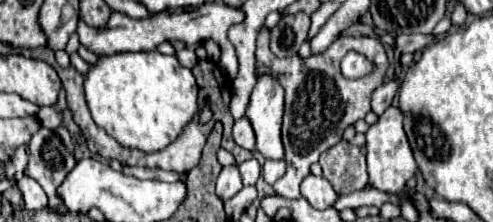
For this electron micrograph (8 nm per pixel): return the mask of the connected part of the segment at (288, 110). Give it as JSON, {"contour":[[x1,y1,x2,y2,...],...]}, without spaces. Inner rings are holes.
{"contour":[[260,28,258,46,256,46,256,72,264,74,264,66,268,74,276,74,278,82,284,88,284,124,282,124,282,142,286,148,286,174,274,184,274,192,284,198,302,198,300,184,310,174,310,164,318,162,318,156,338,144,342,140,342,132,364,118,370,112,372,92,384,82,388,70,388,56,378,38,370,36,340,36,332,46,328,46,322,54,310,54,308,58,292,56,278,58,268,48,270,30],[356,50,360,54,368,54,372,58,374,70,368,76,348,80,340,72,340,60,346,52]]}

